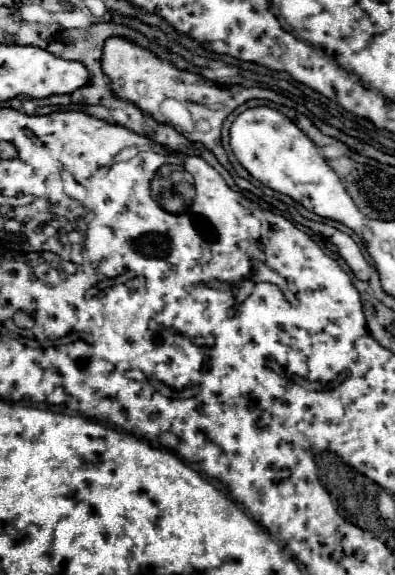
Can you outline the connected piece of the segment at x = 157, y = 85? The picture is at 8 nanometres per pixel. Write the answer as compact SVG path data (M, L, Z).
M109 37L105 41L105 49L103 49L103 69L105 69L105 75L111 79L111 85L113 85L113 91L121 97L121 99L127 99L131 103L135 103L141 111L153 115L157 121L163 121L163 115L159 113L159 105L165 101L165 99L197 99L197 101L187 101L187 109L191 111L191 117L193 121L199 121L199 119L207 119L211 129L207 133L201 133L201 131L183 131L183 135L189 139L189 141L197 141L197 143L203 143L209 151L215 153L215 157L219 159L219 163L233 175L233 179L243 185L243 179L235 173L235 169L231 167L229 159L227 159L227 153L221 145L221 125L225 121L225 117L235 109L239 107L241 103L249 101L249 99L269 99L269 101L277 101L281 103L281 95L271 91L271 89L263 89L263 87L241 87L241 85L227 85L227 87L221 87L221 85L215 85L211 83L209 79L203 79L201 75L197 73L189 73L189 71L183 71L183 69L177 69L173 63L165 61L165 59L159 59L157 55L153 55L149 49L125 39L125 37Z

